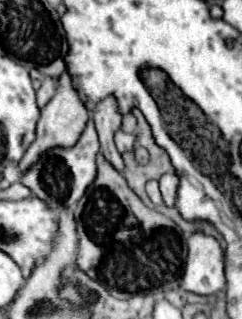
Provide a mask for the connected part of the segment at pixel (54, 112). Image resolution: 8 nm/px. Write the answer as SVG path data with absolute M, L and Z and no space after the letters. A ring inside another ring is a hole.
M68 72L60 74L58 86L56 86L56 94L54 94L54 98L42 108L42 116L40 116L38 128L36 128L36 140L34 140L34 144L28 148L26 156L22 158L22 162L20 162L20 172L28 170L46 150L50 150L50 148L54 148L54 146L66 146L66 148L74 146L76 140L80 138L80 134L82 134L82 130L84 130L84 126L86 126L88 120L90 120L88 108L86 108L84 100L80 98L76 86L72 84L72 76L70 76Z

